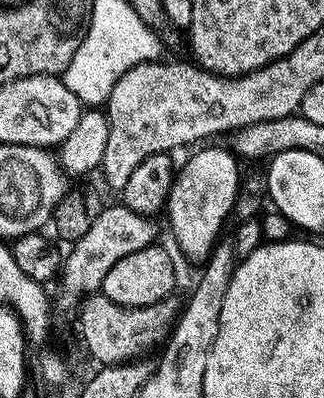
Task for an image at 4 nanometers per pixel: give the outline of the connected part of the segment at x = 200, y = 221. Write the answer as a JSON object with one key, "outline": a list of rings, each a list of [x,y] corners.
{"outline":[[[207,147],[199,150],[183,167],[176,172],[175,180],[171,184],[170,195],[167,198],[165,215],[169,217],[171,233],[182,253],[197,263],[206,260],[213,246],[213,239],[205,234],[205,229],[217,229],[227,215],[234,210],[236,197],[241,186],[241,174],[237,165],[238,158],[232,150],[221,147]]]}

